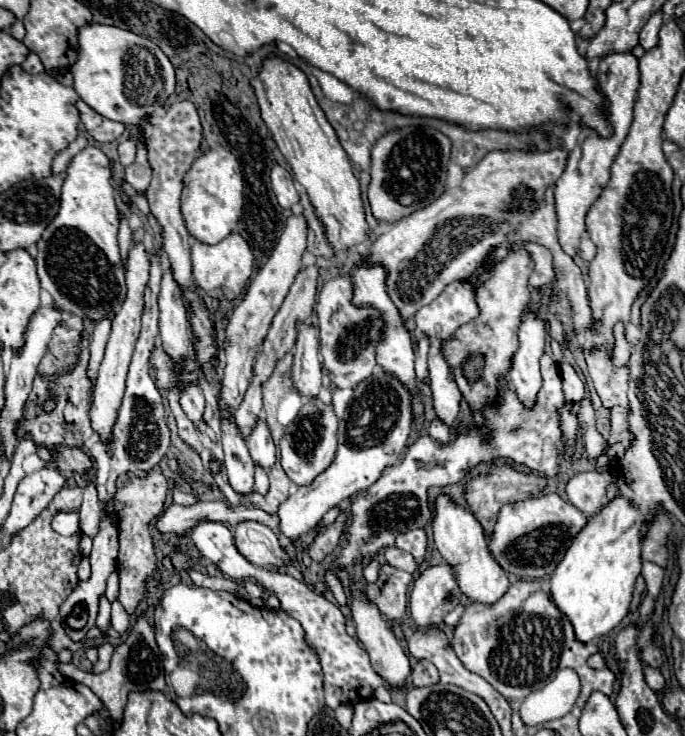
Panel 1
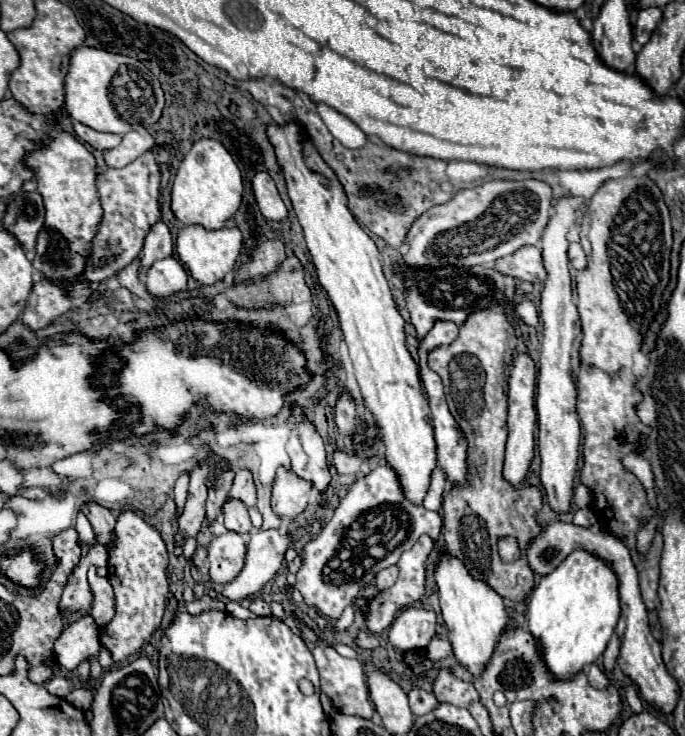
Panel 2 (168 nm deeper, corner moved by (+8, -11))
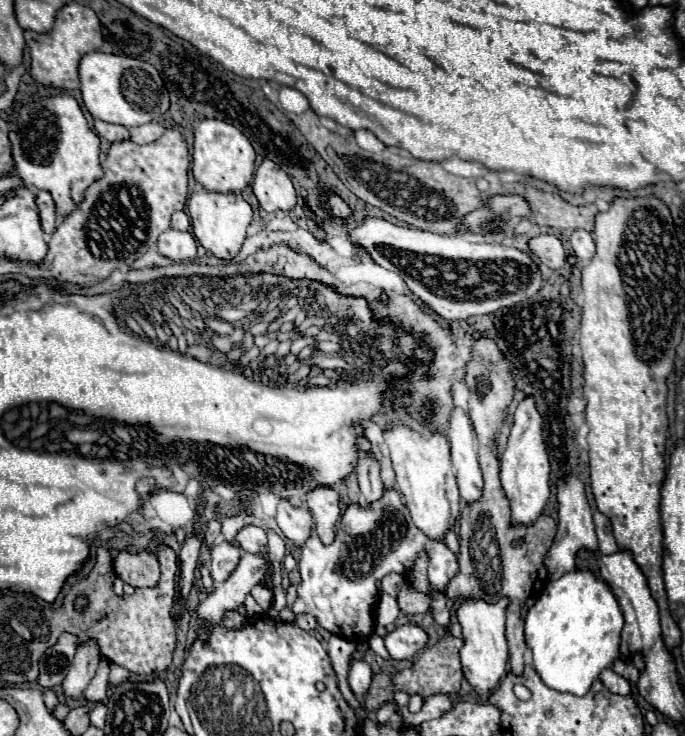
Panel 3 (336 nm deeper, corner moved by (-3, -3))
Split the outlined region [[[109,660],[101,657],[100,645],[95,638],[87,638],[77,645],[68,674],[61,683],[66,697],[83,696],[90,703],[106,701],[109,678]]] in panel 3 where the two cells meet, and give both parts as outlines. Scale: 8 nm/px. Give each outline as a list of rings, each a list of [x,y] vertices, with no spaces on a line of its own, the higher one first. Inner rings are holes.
[[[87,638],[77,645],[68,674],[61,683],[66,697],[77,699],[83,696],[88,683],[95,676],[100,660],[100,645],[95,638]]]
[[[101,657],[96,670],[95,676],[92,677],[90,683],[83,693],[85,700],[90,703],[106,701],[108,691],[110,690],[108,684],[109,678],[109,660]]]

